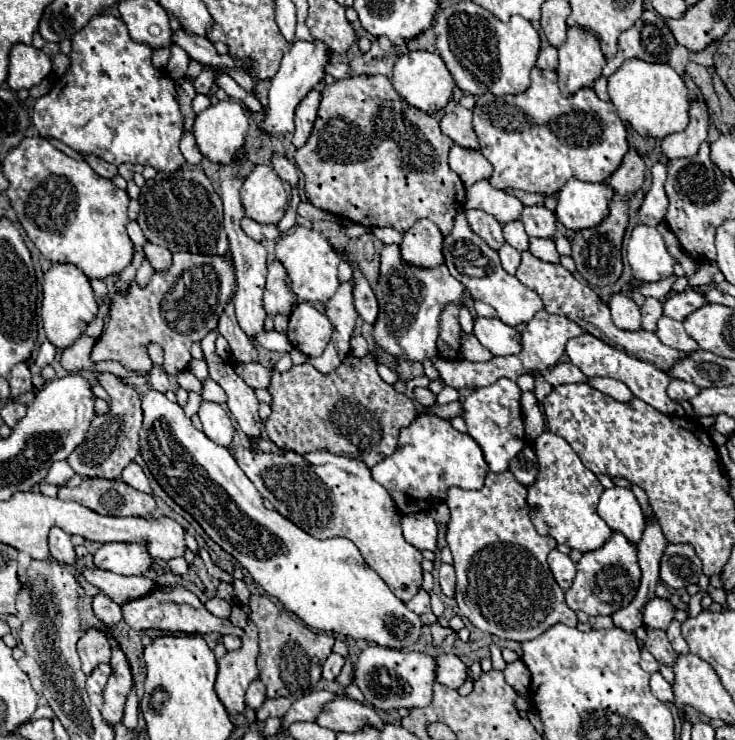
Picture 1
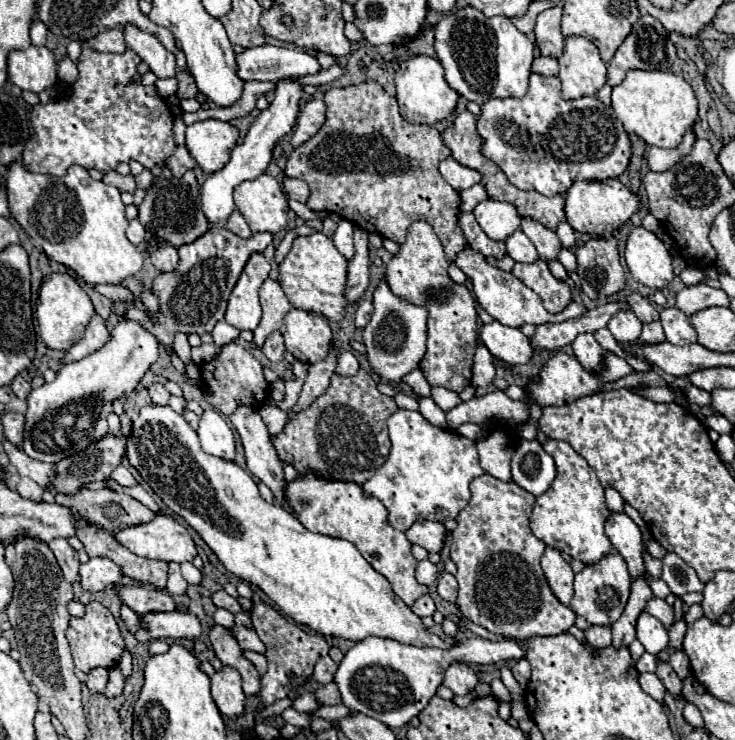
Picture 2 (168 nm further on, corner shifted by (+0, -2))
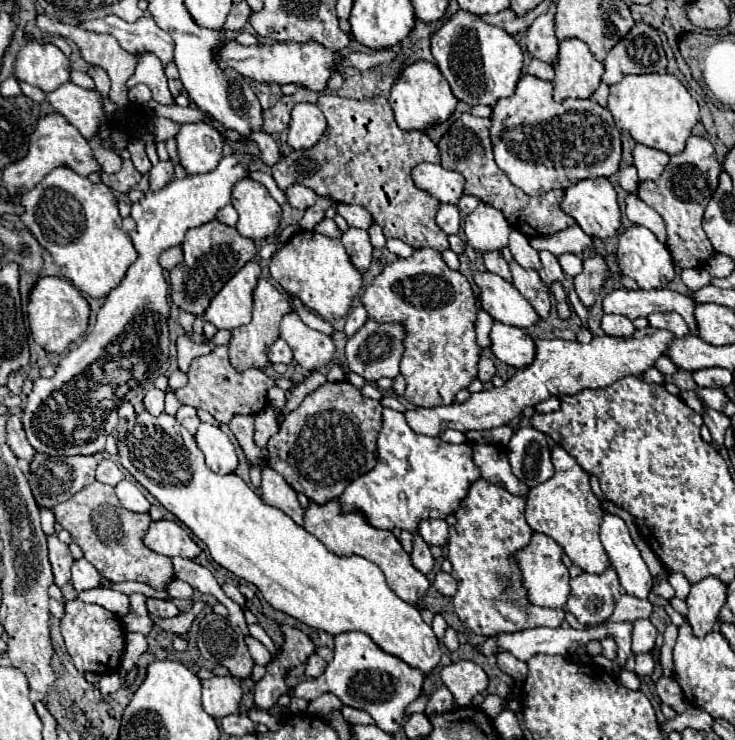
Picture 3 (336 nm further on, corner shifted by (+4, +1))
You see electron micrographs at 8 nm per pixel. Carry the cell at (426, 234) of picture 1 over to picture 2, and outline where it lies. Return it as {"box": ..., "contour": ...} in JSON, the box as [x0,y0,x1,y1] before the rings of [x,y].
{"box":[384,222,478,392],"contour":[[[414,222],[408,228],[408,238],[400,246],[400,252],[388,262],[384,280],[396,296],[428,310],[428,346],[418,366],[428,384],[462,392],[472,378],[472,358],[478,346],[478,314],[468,288],[450,280],[448,264],[432,226]]]}

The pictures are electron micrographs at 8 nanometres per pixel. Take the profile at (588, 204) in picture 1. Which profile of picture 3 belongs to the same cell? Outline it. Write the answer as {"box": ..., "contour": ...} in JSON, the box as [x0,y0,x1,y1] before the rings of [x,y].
{"box":[562,177,620,239],"contour":[[[598,177],[598,179],[584,179],[578,181],[574,185],[570,185],[564,191],[564,199],[562,199],[562,211],[566,215],[570,215],[580,229],[590,235],[590,237],[598,237],[598,239],[606,239],[612,237],[618,227],[620,227],[620,205],[618,205],[618,195],[612,187],[612,183],[606,177]]]}

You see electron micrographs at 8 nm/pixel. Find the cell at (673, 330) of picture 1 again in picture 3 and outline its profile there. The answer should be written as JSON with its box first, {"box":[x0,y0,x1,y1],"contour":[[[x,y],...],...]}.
{"box":[648,313,688,337],"contour":[[[652,313],[648,315],[648,321],[650,321],[650,327],[656,327],[656,329],[666,329],[670,333],[674,333],[676,337],[686,337],[688,335],[688,323],[684,321],[684,317],[680,313]]]}

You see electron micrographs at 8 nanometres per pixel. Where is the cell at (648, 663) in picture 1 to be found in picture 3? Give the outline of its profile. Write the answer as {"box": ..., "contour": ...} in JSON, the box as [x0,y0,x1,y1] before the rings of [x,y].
{"box":[634,653,654,677],"contour":[[[640,653],[636,655],[636,667],[634,671],[640,675],[640,677],[650,677],[652,671],[654,671],[654,659],[650,653]]]}

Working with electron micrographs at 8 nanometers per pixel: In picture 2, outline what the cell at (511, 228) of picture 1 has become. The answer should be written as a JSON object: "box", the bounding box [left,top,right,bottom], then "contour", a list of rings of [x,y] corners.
{"box":[506,230,538,264],"contour":[[[516,230],[512,236],[506,238],[506,252],[508,252],[508,256],[514,258],[516,262],[532,264],[532,262],[538,260],[536,248],[532,248],[532,242],[524,236],[522,230]]]}

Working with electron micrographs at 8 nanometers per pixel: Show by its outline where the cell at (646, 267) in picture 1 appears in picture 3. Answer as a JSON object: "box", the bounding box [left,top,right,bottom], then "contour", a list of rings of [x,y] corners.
{"box":[616,225,676,289],"contour":[[[632,225],[630,229],[626,229],[620,235],[616,257],[618,257],[618,265],[620,265],[622,273],[626,277],[632,277],[640,285],[640,289],[662,289],[676,275],[668,249],[656,239],[656,235],[650,229],[640,227],[640,225]]]}

